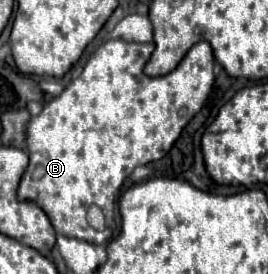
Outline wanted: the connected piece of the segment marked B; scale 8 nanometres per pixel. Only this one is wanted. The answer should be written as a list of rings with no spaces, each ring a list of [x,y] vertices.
[[[108,41],[100,45],[82,75],[46,103],[40,115],[30,119],[30,127],[26,127],[30,163],[18,187],[18,201],[28,199],[40,205],[58,235],[94,244],[109,241],[109,227],[96,231],[88,225],[88,207],[98,205],[106,215],[106,225],[114,227],[112,209],[126,175],[138,165],[162,159],[192,115],[207,103],[214,85],[214,55],[206,41],[196,43],[182,63],[162,77],[146,77],[142,73],[144,60],[153,51],[153,42]]]

